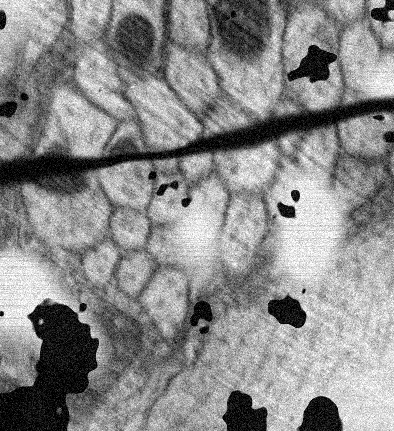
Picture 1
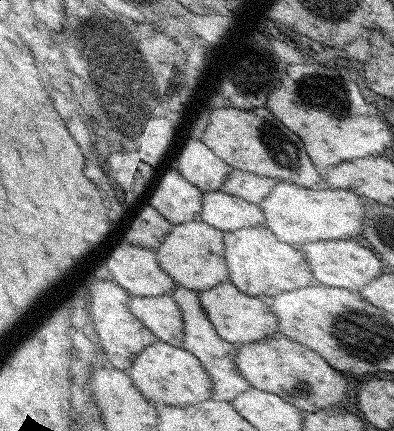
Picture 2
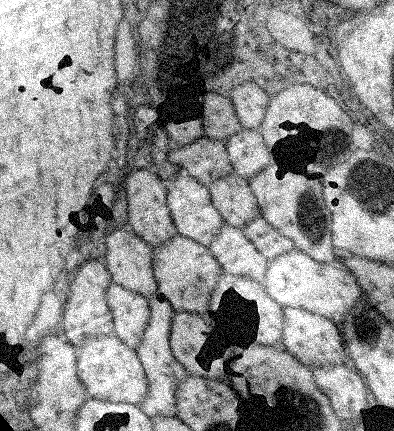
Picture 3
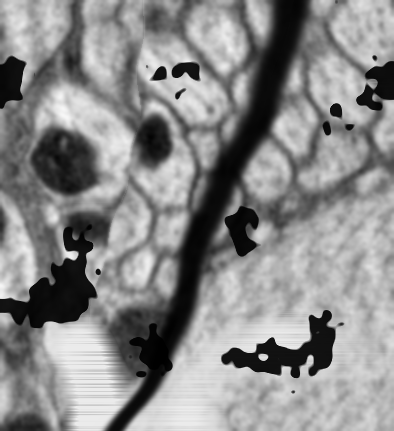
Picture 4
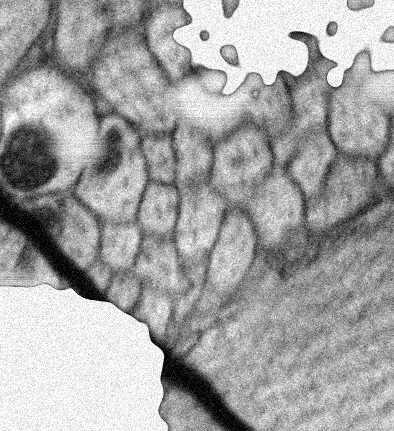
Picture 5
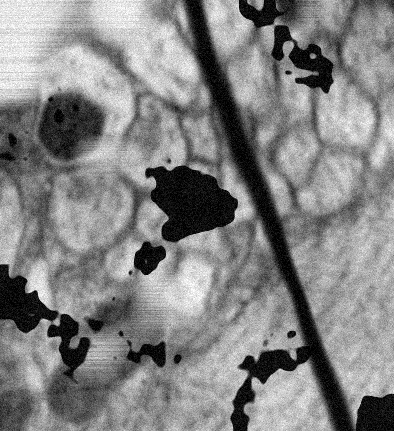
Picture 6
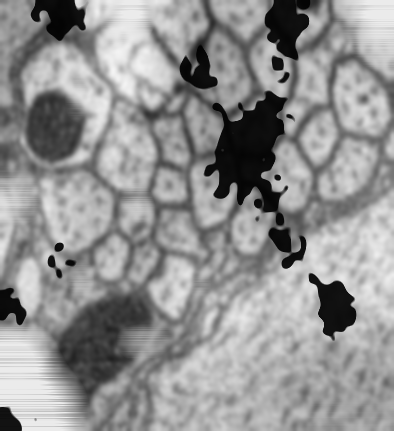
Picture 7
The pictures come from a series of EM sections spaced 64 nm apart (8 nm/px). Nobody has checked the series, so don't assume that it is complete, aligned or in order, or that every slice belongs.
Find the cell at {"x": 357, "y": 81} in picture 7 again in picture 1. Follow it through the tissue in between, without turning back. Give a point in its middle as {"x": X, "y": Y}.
{"x": 367, "y": 128}

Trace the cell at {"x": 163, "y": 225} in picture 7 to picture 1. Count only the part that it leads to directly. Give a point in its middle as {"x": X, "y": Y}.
{"x": 169, "y": 246}

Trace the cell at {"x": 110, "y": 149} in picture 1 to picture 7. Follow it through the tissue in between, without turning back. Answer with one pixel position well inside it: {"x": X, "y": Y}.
{"x": 129, "y": 155}

